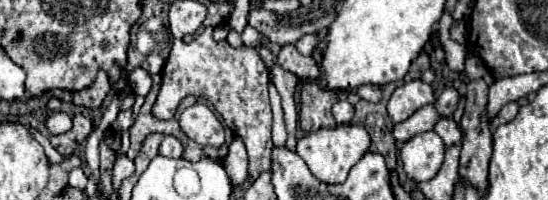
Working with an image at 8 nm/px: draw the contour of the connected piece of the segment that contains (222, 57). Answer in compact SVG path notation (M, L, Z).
M206 27L190 43L174 41L170 57L162 69L162 85L156 97L152 113L160 120L174 117L180 101L186 95L210 101L222 115L226 125L232 129L234 137L242 139L248 153L248 177L254 181L260 173L270 169L272 153L272 109L268 101L268 71L258 55L256 47L242 45L234 49L226 39L214 41L214 27Z

